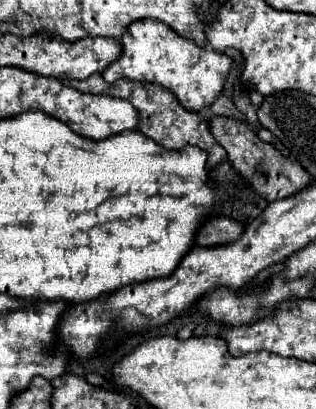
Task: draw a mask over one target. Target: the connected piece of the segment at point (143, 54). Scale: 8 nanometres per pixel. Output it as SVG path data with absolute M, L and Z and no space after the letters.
M144 19L142 23L130 23L130 31L122 35L122 55L116 59L116 63L110 63L110 67L102 71L102 77L108 83L122 77L130 81L158 83L172 91L188 111L202 111L212 105L216 95L222 91L230 65L232 59L228 55L190 43L176 31L170 31L170 27L164 23Z

